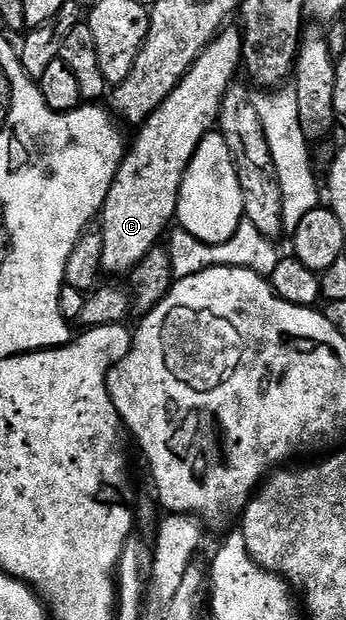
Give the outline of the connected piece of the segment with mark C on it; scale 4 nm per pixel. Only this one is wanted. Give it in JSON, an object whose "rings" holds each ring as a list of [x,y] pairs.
{"rings":[[[237,27],[222,29],[215,40],[205,48],[203,55],[199,55],[199,59],[195,59],[195,63],[189,68],[187,75],[183,75],[183,79],[177,84],[175,91],[171,91],[171,95],[167,95],[167,99],[136,130],[137,138],[134,141],[132,138],[131,144],[126,148],[125,158],[121,160],[119,171],[111,183],[111,191],[99,214],[99,228],[103,235],[101,267],[106,274],[128,274],[152,249],[158,248],[160,241],[157,240],[161,236],[162,240],[166,236],[167,230],[174,224],[185,172],[199,143],[203,143],[207,134],[214,132],[217,116],[223,103],[223,95],[227,95],[227,91],[238,80],[237,72],[239,74],[242,72],[242,51],[241,29]]]}

